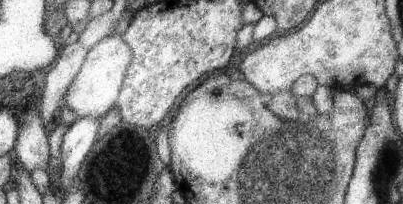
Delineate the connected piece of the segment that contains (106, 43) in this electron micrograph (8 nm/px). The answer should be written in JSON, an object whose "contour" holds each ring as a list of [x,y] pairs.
{"contour":[[[120,33],[103,37],[87,51],[77,75],[65,89],[62,105],[65,105],[71,113],[75,113],[77,118],[102,118],[109,109],[115,108],[119,87],[125,77],[129,61],[131,61],[131,49],[123,42]]]}

